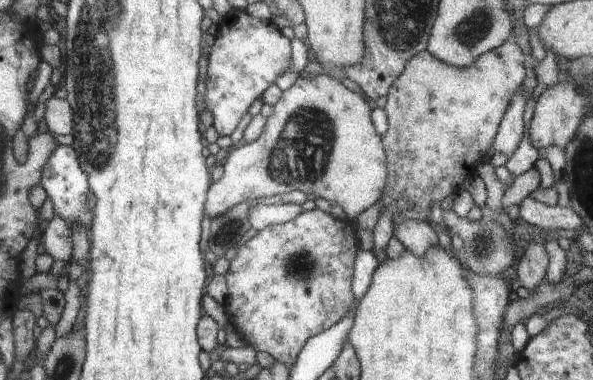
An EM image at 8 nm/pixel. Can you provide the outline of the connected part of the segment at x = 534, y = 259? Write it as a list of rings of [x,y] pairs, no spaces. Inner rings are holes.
[[[532,240],[519,259],[515,270],[516,278],[520,280],[521,286],[531,293],[547,274],[548,264],[549,255],[545,244]]]

